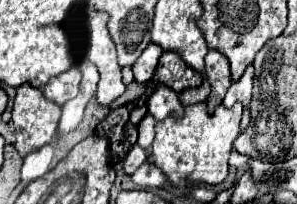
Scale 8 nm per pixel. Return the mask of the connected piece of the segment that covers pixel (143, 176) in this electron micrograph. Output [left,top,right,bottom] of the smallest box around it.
[131,161,167,187]

